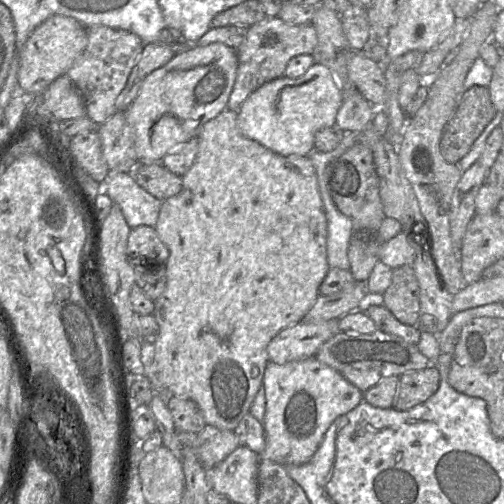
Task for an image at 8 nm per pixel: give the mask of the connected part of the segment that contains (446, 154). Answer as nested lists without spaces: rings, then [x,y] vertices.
[[[474,85],[466,89],[442,133],[442,157],[458,164],[497,112],[488,87]]]

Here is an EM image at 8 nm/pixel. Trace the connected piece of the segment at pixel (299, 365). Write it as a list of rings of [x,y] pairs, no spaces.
[[[315,357],[284,365],[269,362],[262,385],[266,396],[263,421],[266,446],[260,458],[282,466],[297,466],[308,462],[316,453],[333,421],[364,400],[362,391]]]

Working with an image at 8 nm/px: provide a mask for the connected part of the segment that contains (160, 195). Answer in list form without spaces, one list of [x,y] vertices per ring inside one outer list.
[[[161,162],[138,163],[129,173],[140,187],[161,201],[182,189],[182,176],[168,170]]]

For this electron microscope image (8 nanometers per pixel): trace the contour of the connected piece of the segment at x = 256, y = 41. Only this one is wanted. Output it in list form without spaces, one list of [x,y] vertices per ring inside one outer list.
[[[279,16],[266,17],[248,27],[247,34],[237,47],[237,76],[228,99],[227,108],[238,113],[246,98],[258,87],[284,76],[288,61],[301,54],[311,54],[317,44],[317,33],[312,22],[292,25]]]

